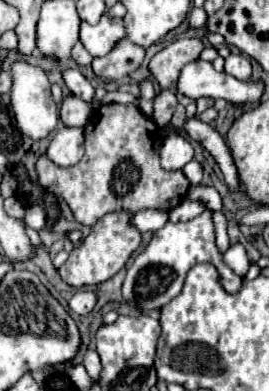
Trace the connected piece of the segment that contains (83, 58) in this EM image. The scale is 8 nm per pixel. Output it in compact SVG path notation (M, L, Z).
M77 42L75 46L73 46L73 60L79 64L79 66L89 66L91 64L91 60L93 60L93 56L85 50L85 46L81 44L81 42Z

